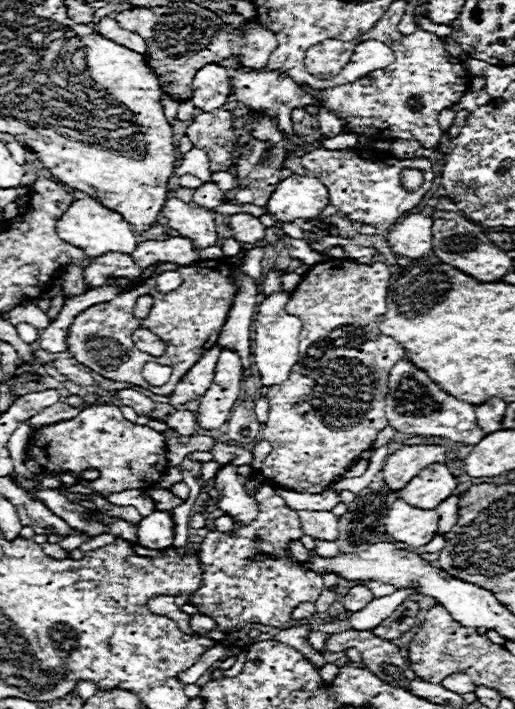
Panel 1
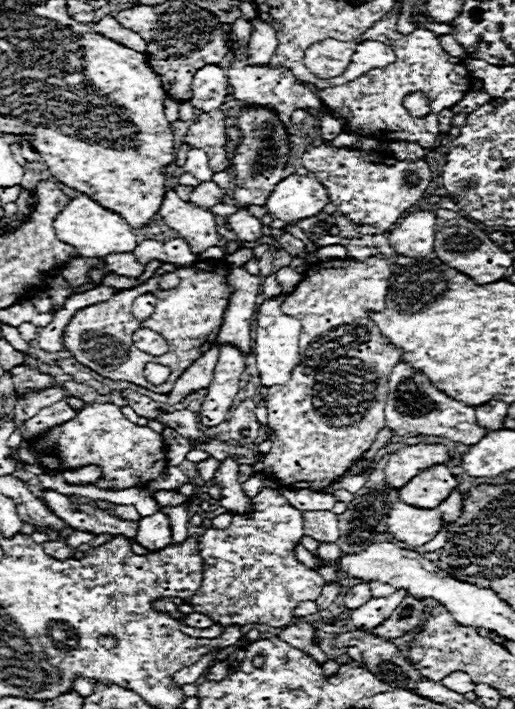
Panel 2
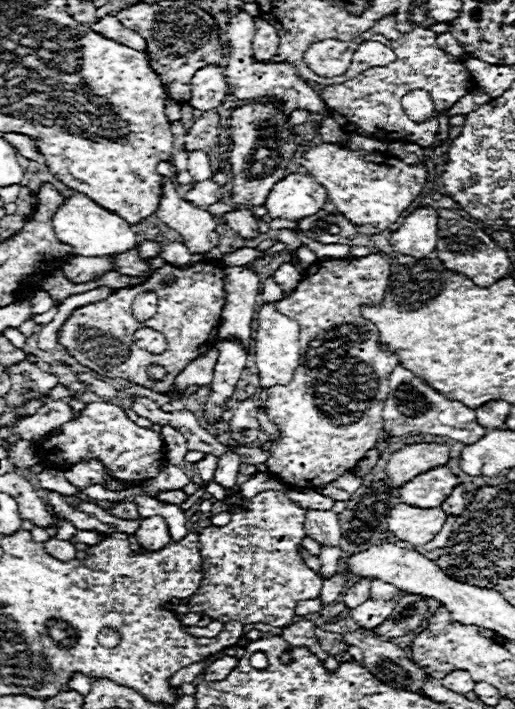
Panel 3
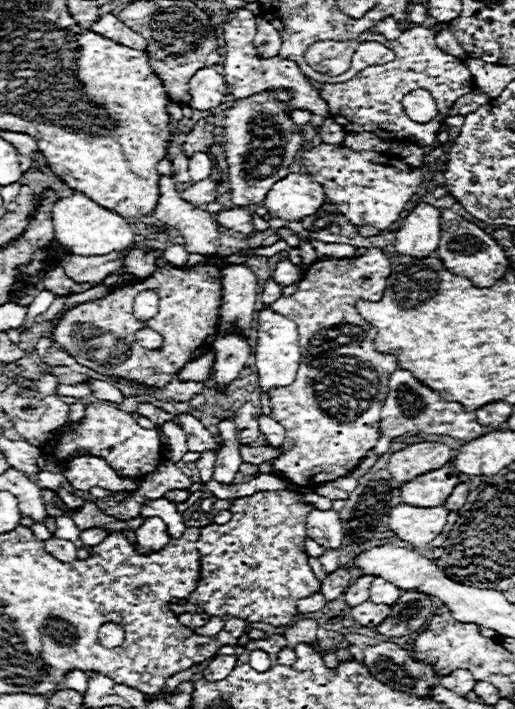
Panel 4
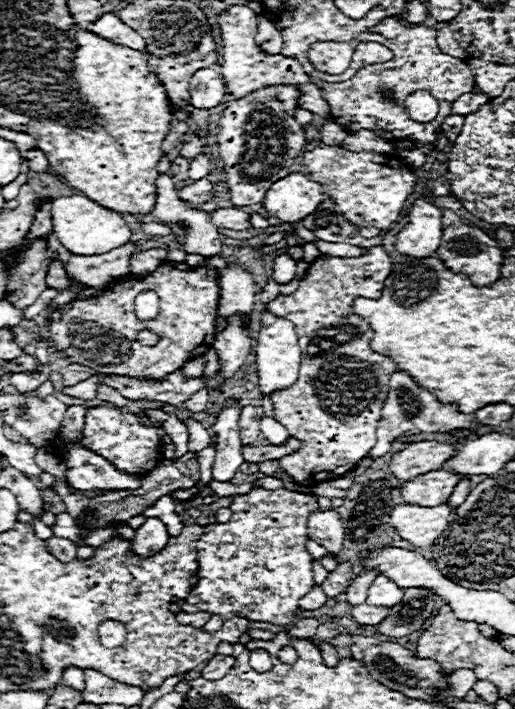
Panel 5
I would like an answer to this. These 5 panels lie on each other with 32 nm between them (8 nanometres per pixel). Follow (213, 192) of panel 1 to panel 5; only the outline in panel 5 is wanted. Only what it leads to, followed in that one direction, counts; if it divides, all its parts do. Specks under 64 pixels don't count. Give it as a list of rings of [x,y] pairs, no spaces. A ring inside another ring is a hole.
[[[206,178],[178,190],[178,196],[182,200],[188,200],[190,204],[202,204],[202,202],[210,202],[214,198],[214,184]]]

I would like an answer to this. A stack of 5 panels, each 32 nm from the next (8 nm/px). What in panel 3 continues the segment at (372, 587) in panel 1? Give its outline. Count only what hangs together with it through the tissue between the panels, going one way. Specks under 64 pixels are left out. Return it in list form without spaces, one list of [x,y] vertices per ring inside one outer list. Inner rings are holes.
[[[372,580],[370,592],[372,592],[372,600],[390,600],[398,590],[392,588],[392,584],[384,584],[382,580]]]

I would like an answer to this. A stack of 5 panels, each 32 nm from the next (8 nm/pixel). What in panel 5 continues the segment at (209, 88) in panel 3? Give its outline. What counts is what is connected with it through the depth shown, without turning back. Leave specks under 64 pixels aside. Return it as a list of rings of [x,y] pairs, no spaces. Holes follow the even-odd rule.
[[[200,68],[190,78],[190,106],[208,110],[222,102],[226,94],[226,86],[222,82],[222,76],[214,72],[212,68]]]

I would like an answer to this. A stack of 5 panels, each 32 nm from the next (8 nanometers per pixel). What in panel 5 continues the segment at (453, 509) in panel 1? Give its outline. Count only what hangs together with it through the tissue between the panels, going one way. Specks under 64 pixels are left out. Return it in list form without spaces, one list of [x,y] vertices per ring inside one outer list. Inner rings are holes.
[[[462,480],[462,482],[454,488],[454,492],[452,492],[452,496],[448,498],[446,504],[448,504],[450,508],[458,508],[458,506],[466,500],[466,496],[470,494],[470,490],[472,490],[472,488],[470,488],[470,480]]]

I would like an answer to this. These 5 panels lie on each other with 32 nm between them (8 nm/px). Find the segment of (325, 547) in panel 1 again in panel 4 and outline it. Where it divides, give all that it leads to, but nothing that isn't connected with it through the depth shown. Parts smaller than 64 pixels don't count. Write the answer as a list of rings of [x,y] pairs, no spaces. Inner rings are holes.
[[[330,548],[324,550],[324,554],[320,556],[320,562],[326,574],[332,574],[340,566],[340,556],[342,556],[342,550],[330,550]]]

